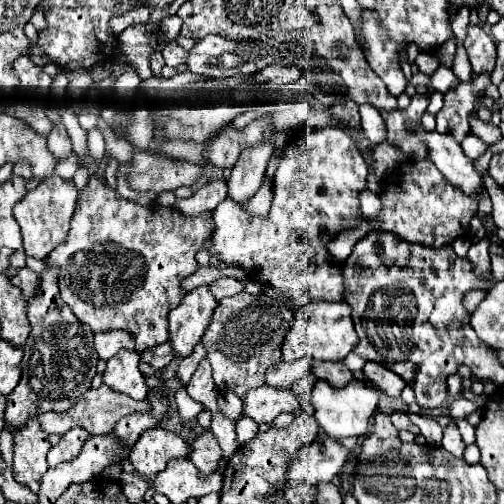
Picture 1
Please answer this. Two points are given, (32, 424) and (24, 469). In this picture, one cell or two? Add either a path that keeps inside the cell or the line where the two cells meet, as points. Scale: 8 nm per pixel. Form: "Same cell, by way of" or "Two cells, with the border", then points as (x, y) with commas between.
Same cell, by way of (21, 462)

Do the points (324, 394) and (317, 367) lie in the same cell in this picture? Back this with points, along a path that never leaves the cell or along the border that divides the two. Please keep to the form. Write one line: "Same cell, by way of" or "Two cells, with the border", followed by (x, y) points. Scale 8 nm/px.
Two cells, with the border (318, 380), (326, 381), (329, 385), (335, 386), (336, 388), (343, 388), (345, 385), (347, 385), (349, 381), (352, 381), (354, 378)

